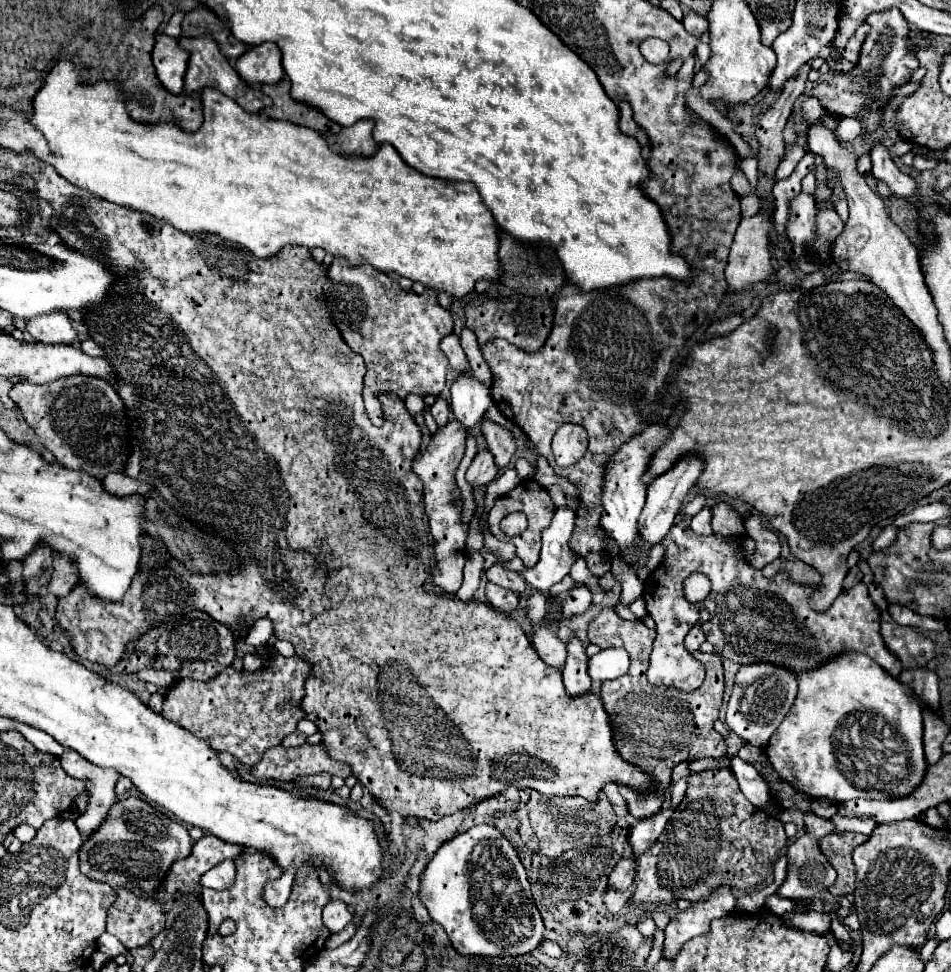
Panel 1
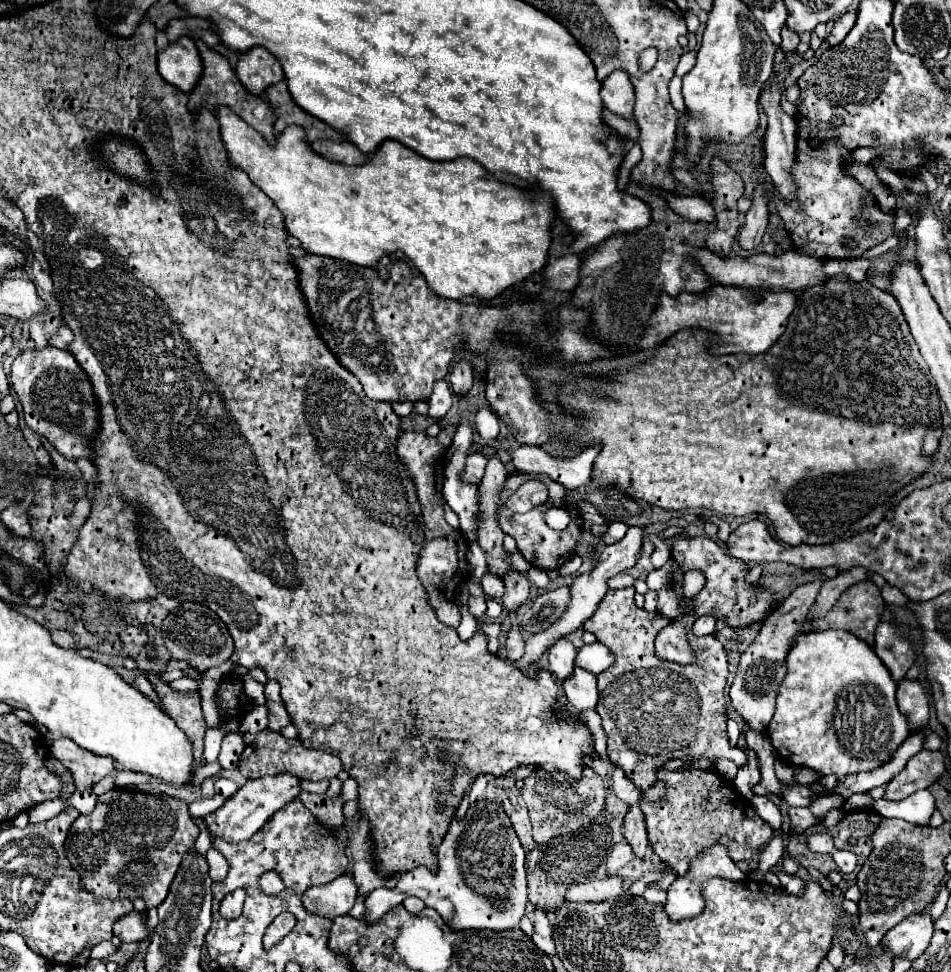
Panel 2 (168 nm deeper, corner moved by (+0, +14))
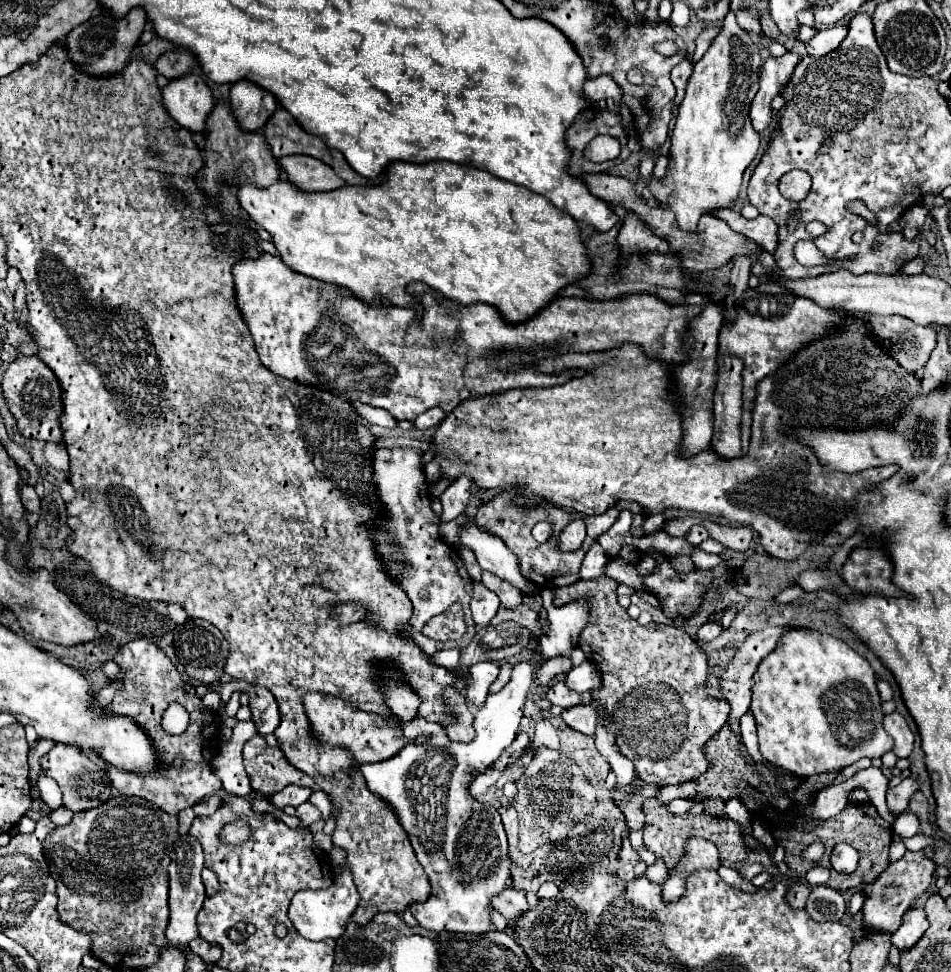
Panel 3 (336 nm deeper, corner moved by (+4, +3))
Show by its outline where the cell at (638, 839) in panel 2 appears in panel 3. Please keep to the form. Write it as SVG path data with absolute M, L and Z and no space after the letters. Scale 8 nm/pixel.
M636 779L628 789L614 789L614 801L620 811L626 815L626 823L630 829L644 827L642 801L654 797L658 793L658 785L648 785L642 779Z

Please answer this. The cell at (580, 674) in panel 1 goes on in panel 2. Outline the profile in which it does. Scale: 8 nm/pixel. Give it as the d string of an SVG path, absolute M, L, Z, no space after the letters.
M574 666L572 676L568 676L564 682L564 692L568 698L568 704L578 710L594 710L598 702L598 690L596 690L596 676L586 672L584 668Z

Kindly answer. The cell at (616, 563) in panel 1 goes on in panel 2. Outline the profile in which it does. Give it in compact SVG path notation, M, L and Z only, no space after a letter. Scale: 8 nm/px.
M634 588L608 590L602 602L598 604L594 616L590 616L584 624L584 630L594 632L598 642L608 646L616 656L614 664L598 674L598 714L602 716L602 728L608 736L608 758L614 766L622 768L630 774L634 786L638 790L648 790L656 782L656 772L664 766L668 758L684 758L689 744L689 756L695 758L725 758L736 762L738 767L746 762L746 754L738 746L730 746L726 734L726 700L724 686L728 678L728 658L726 650L718 642L714 634L708 636L692 636L688 640L696 650L696 660L688 666L680 666L674 662L664 662L654 656L654 638L662 628L670 624L670 620L658 612L646 612L634 604Z

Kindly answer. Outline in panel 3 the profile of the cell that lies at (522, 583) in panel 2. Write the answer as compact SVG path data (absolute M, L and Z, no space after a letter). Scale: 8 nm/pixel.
M520 605L520 607L516 607L516 609L500 609L498 611L498 615L490 621L492 625L498 625L498 623L504 623L504 621L516 621L516 623L520 623L522 627L526 627L532 635L536 635L536 637L540 637L542 635L542 623L540 623L540 619L538 619L538 613L536 611L532 611L528 605Z

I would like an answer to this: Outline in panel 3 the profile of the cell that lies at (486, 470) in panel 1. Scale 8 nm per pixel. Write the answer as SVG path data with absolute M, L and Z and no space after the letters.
M458 477L442 495L440 495L440 503L442 503L442 515L440 521L452 521L458 515L464 513L468 499L470 499L470 491L472 491L472 481L468 477Z

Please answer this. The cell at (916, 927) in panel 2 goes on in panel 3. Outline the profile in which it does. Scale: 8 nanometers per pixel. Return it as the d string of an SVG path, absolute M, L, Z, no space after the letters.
M912 907L910 911L906 911L902 925L898 931L894 931L892 935L892 945L896 945L900 951L910 949L914 943L918 943L918 939L924 935L924 931L928 929L928 919L924 913L924 907Z

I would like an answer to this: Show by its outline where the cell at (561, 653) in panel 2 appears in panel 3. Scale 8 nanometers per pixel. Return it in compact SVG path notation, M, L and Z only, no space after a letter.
M556 681L556 685L550 687L550 691L546 693L546 697L548 697L548 701L552 705L560 705L562 709L570 709L570 707L586 703L584 695L580 695L576 691L570 691L564 681Z

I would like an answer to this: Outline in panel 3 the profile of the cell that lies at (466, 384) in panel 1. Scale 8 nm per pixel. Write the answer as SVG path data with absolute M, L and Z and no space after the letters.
M468 519L466 529L460 533L460 541L462 545L470 547L476 553L476 559L482 569L492 571L500 579L512 583L522 595L532 595L532 597L540 595L542 587L538 587L536 583L530 583L530 579L526 579L520 573L516 555L502 543L500 537L482 531L474 523L474 519Z

